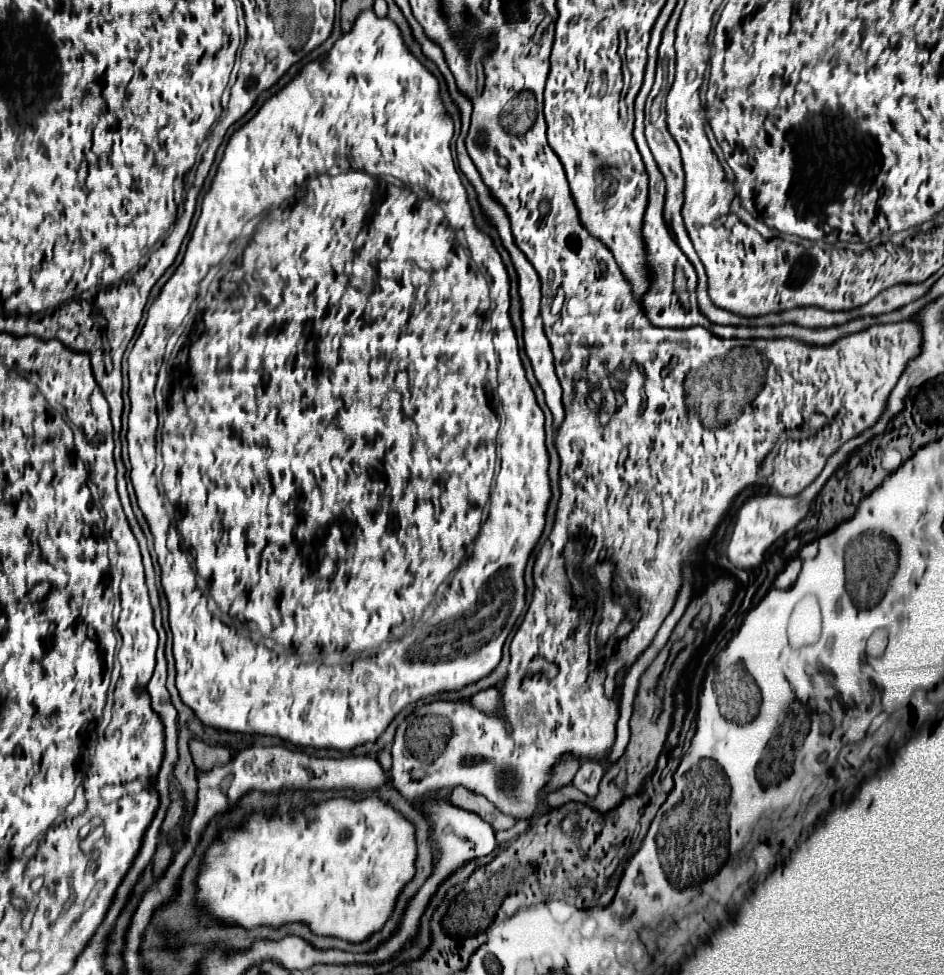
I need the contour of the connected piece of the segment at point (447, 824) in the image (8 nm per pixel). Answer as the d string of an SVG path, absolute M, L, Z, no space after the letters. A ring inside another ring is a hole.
M438 799L440 805L438 807L432 807L430 803L422 803L422 811L428 815L430 823L432 823L432 829L430 829L430 837L436 845L436 863L434 863L434 873L432 877L424 883L424 887L418 891L418 895L410 901L408 909L414 909L416 913L416 919L418 919L418 909L424 909L426 907L426 901L430 901L430 897L434 895L434 891L456 871L460 869L462 865L466 865L468 861L472 859L478 859L478 857L484 857L484 855L490 855L492 851L496 851L500 847L500 843L496 841L494 837L494 829L490 827L490 823L482 821L478 815L470 813L470 811L462 811L442 799Z

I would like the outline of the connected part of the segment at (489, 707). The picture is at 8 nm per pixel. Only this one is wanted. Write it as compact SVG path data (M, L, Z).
M490 687L486 691L480 691L472 697L472 705L484 713L492 713L492 711L498 711L498 701L500 699L500 691L496 687Z

